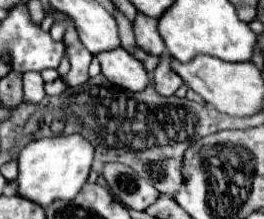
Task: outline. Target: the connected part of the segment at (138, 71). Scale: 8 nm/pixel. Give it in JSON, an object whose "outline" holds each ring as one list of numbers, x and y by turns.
{"outline":[[122,47,98,53,98,61,102,65,104,77,118,87,130,91,144,91,144,87,150,83,150,75,144,65]]}

